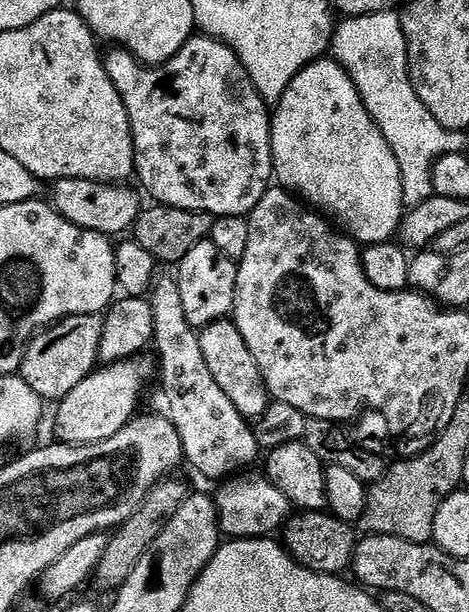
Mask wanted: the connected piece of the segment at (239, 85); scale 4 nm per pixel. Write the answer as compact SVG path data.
M204 33L194 34L183 45L183 49L168 63L160 65L146 65L136 59L133 54L124 49L113 49L110 55L104 56L105 68L115 85L115 89L121 91L121 96L125 102L125 108L129 114L129 120L133 126L133 150L136 155L135 171L141 174L141 183L149 187L149 191L154 195L158 204L167 207L178 207L188 211L199 211L206 215L220 217L223 215L248 216L259 205L259 201L265 196L275 179L275 168L273 165L273 121L270 108L265 102L265 98L257 91L257 86L251 81L243 61L237 56L237 52L225 43L220 43L218 39L212 39L210 35Z

